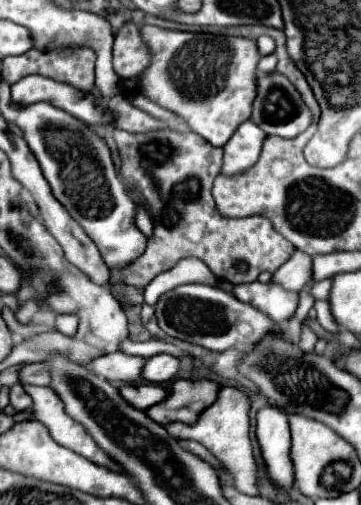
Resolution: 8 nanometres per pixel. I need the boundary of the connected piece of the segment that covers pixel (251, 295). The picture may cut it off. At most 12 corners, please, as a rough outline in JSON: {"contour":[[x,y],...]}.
{"contour":[[276,283],[234,285],[240,301],[276,319],[290,321],[298,293]]}

